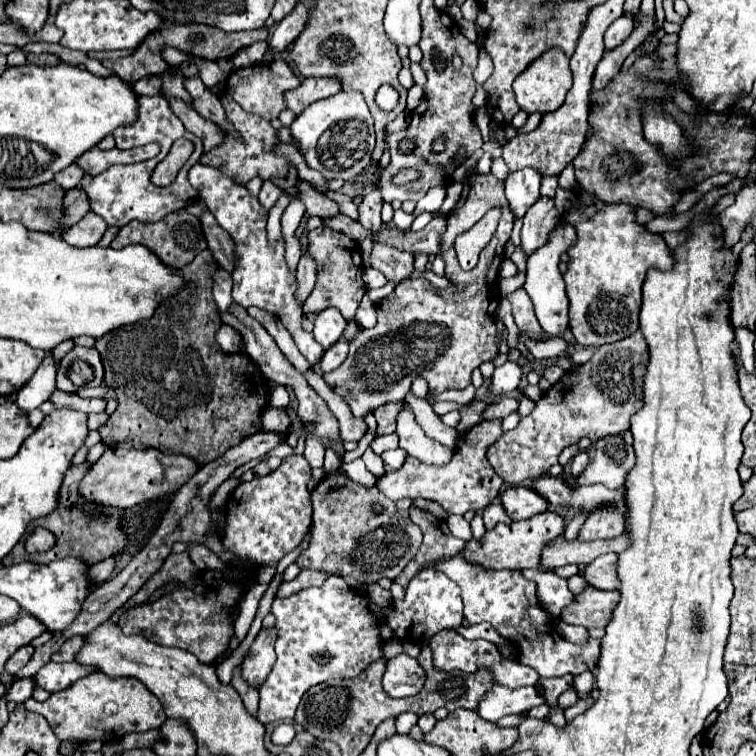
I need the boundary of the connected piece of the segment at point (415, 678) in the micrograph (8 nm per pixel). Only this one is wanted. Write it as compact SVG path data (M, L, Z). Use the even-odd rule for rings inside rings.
M397 655L387 659L387 669L383 675L383 689L389 697L411 697L423 689L425 671L419 667L417 659L409 655Z

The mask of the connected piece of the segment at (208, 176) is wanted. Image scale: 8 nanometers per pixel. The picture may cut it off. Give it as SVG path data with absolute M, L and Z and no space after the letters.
M195 163L189 169L187 175L189 183L197 189L199 199L207 205L207 209L215 215L217 223L231 235L235 243L235 267L233 267L233 301L241 307L261 307L267 313L275 315L285 329L291 333L297 349L303 353L303 357L315 365L319 363L323 355L323 347L313 339L311 333L307 333L301 327L303 311L301 303L295 297L297 291L297 279L295 271L289 271L285 263L285 249L279 241L277 245L269 245L265 223L267 223L267 209L259 203L257 195L251 195L245 185L237 185L235 181L229 181L219 169L205 167L201 163Z

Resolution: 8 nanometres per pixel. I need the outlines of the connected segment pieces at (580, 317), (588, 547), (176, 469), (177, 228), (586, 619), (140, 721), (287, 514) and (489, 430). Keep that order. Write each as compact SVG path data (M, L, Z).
M579 191L577 201L581 207L595 207L597 213L593 217L585 217L579 209L569 209L563 213L561 221L569 223L577 231L575 245L569 247L569 263L565 283L567 283L567 295L569 295L569 327L583 347L601 347L607 343L621 341L623 337L629 337L629 333L635 333L639 329L639 309L641 309L641 285L645 281L645 273L649 267L669 269L673 265L671 251L663 239L661 233L651 233L643 223L637 223L635 207L627 203L605 203L597 201L591 193Z
M625 533L615 539L605 539L605 541L567 541L565 535L557 537L557 541L551 541L551 545L545 545L543 555L541 555L541 565L537 567L539 571L555 571L557 567L563 565L587 565L593 559L597 559L603 553L621 553L623 549L629 547L629 539Z
M107 449L99 461L81 479L85 501L113 509L131 509L145 501L173 495L197 471L197 463L183 455L167 455L157 449Z
M175 211L169 213L167 217L163 217L159 223L139 223L139 221L129 221L119 233L117 237L111 241L113 249L121 249L127 245L145 245L147 249L151 249L167 267L171 269L181 269L183 265L191 263L193 257L197 253L201 253L203 249L207 249L205 237L201 233L201 223L195 215L189 215L185 211Z
M585 587L575 599L561 611L559 619L581 627L605 627L609 623L611 611L617 605L619 595L615 591L599 591Z
M95 671L81 681L69 685L69 689L61 689L51 693L47 701L29 699L23 703L27 711L39 713L47 719L53 733L59 741L119 741L127 733L145 733L161 727L165 721L165 711L157 697L149 693L149 689L133 679L133 677L109 677L101 671Z
M295 453L289 455L273 473L241 483L227 499L227 527L221 537L223 545L235 555L255 559L257 563L281 561L303 541L311 525L309 479L309 463L303 455Z
M481 421L473 429L469 429L463 437L457 441L457 451L453 453L451 461L443 467L437 465L425 465L417 461L415 457L405 459L405 467L401 467L397 473L387 473L377 481L377 487L393 501L399 501L403 497L411 499L427 499L439 503L447 513L463 515L467 511L481 511L485 509L501 491L501 477L493 471L493 467L487 461L487 449L503 435L501 421Z

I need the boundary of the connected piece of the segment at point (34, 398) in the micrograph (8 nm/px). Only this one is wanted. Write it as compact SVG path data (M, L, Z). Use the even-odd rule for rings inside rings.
M47 351L39 369L31 377L31 383L23 385L17 391L17 405L21 405L21 409L25 409L25 413L37 409L43 401L47 401L51 397L51 393L55 391L55 371L57 371L57 367L52 353Z

